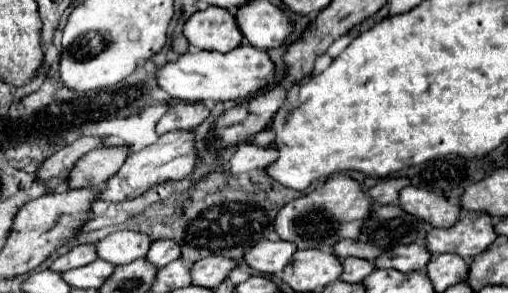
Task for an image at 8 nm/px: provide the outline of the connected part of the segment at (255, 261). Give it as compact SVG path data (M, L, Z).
M261 240L261 244L255 244L245 254L245 262L261 274L281 274L295 252L297 246L293 242Z

